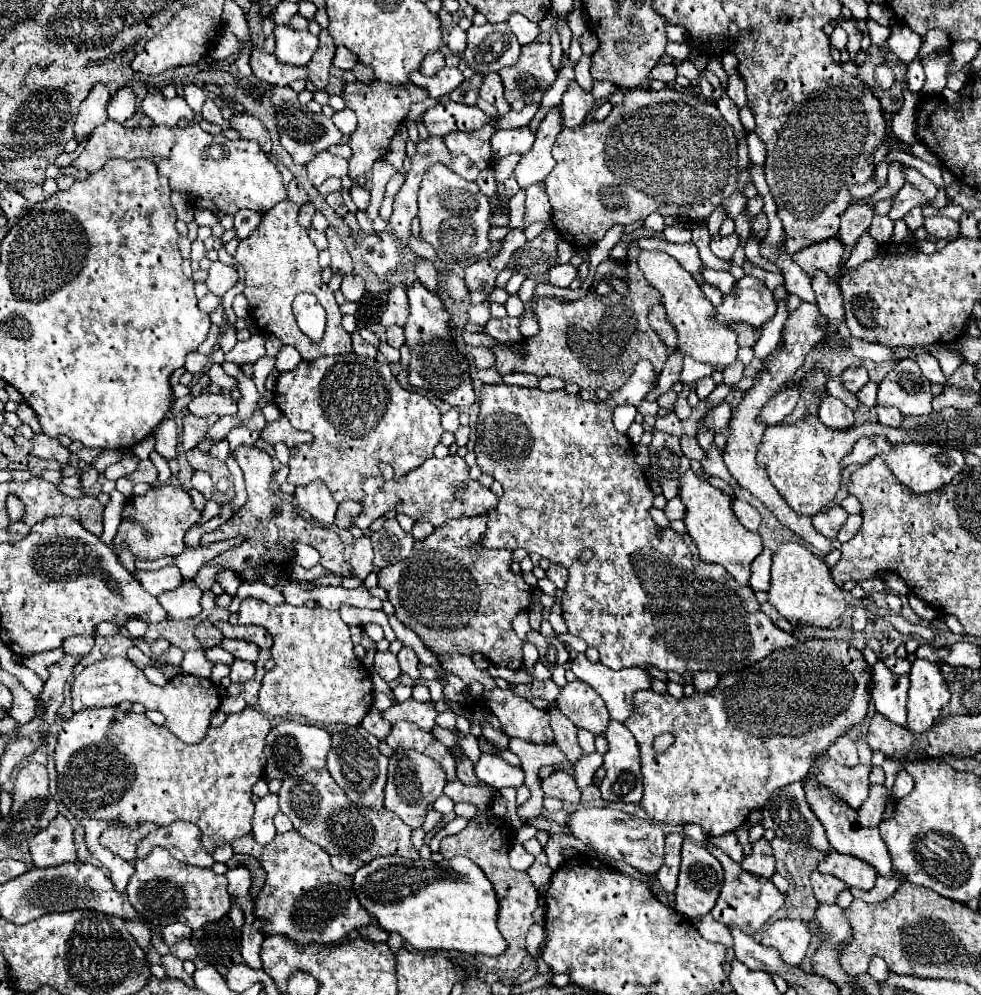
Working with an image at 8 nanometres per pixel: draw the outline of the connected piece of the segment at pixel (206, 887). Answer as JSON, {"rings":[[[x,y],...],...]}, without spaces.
{"rings":[[[162,846],[152,848],[146,858],[136,862],[136,874],[130,878],[126,892],[134,910],[138,910],[138,914],[154,926],[182,922],[196,930],[208,922],[220,920],[232,906],[226,876],[220,876],[208,868],[178,862]]]}

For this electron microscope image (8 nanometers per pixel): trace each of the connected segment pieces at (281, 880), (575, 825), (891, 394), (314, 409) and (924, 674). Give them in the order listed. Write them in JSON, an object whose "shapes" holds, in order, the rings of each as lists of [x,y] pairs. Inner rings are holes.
{"shapes":[[[[296,830],[276,834],[260,856],[266,870],[266,884],[256,900],[254,914],[270,926],[264,934],[284,934],[298,944],[332,944],[352,930],[372,922],[372,916],[358,904],[352,876],[344,876],[330,864],[330,854],[302,838]]],[[[580,808],[576,812],[570,812],[566,828],[572,836],[582,840],[604,860],[620,860],[640,870],[642,874],[656,874],[662,866],[664,832],[660,824],[654,824],[652,820],[638,818],[614,808]]],[[[910,358],[900,360],[880,382],[878,406],[894,406],[906,416],[922,416],[933,411],[930,382]]],[[[354,352],[342,356],[322,356],[310,362],[304,360],[296,370],[282,372],[276,380],[274,402],[296,430],[312,434],[310,444],[290,448],[290,474],[286,482],[302,486],[312,480],[324,480],[338,504],[342,500],[362,498],[362,480],[380,474],[378,462],[388,462],[394,468],[394,478],[400,478],[432,458],[432,450],[444,432],[440,412],[428,398],[404,390],[386,362],[356,356]]],[[[916,660],[910,670],[906,728],[912,732],[930,730],[948,700],[948,684],[940,674],[938,664],[932,664],[928,660]]]]}

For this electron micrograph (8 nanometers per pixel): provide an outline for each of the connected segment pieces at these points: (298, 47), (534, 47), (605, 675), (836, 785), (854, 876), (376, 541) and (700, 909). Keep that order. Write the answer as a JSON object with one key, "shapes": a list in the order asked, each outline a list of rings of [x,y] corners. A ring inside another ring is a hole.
{"shapes":[[[[290,24],[274,26],[274,38],[276,58],[284,64],[306,66],[318,48],[318,36],[310,34],[308,28],[296,30]]],[[[532,42],[522,46],[516,66],[506,66],[498,74],[502,76],[504,98],[508,104],[514,100],[522,100],[524,104],[540,102],[556,80],[556,72],[550,64],[550,44]]],[[[584,654],[572,660],[570,670],[574,676],[590,684],[596,694],[606,702],[610,718],[624,722],[632,712],[632,694],[642,688],[650,688],[650,676],[642,668],[612,670],[604,664],[592,664]]],[[[826,756],[820,760],[816,782],[832,790],[832,794],[836,794],[838,798],[844,798],[844,802],[852,810],[858,810],[868,796],[868,774],[870,774],[870,768],[862,764],[854,768],[846,768]]],[[[834,850],[828,852],[820,860],[818,872],[836,876],[838,880],[846,882],[850,888],[870,890],[876,882],[876,870],[872,866],[868,866],[866,862],[862,862],[858,858],[850,858],[846,854],[836,854]]],[[[388,520],[382,530],[374,532],[372,536],[372,546],[374,546],[374,566],[384,568],[392,566],[404,558],[410,556],[414,538],[412,534],[404,532],[400,524],[394,520]]],[[[684,838],[682,844],[682,864],[680,864],[680,876],[678,876],[678,888],[676,888],[676,910],[684,914],[686,918],[696,918],[708,914],[722,890],[724,872],[720,862],[700,844],[692,842],[690,838]]]]}

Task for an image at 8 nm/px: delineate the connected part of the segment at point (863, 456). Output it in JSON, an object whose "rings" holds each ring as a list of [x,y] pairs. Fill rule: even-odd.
{"rings":[[[860,438],[856,442],[856,446],[852,448],[852,452],[848,456],[844,456],[842,468],[848,468],[850,464],[866,464],[876,454],[880,454],[886,460],[886,464],[892,468],[896,478],[916,494],[926,494],[926,492],[934,492],[934,490],[942,488],[964,466],[962,452],[954,450],[954,448],[944,448],[944,446],[936,446],[936,444],[916,444],[916,442],[892,444],[886,438]]]}

